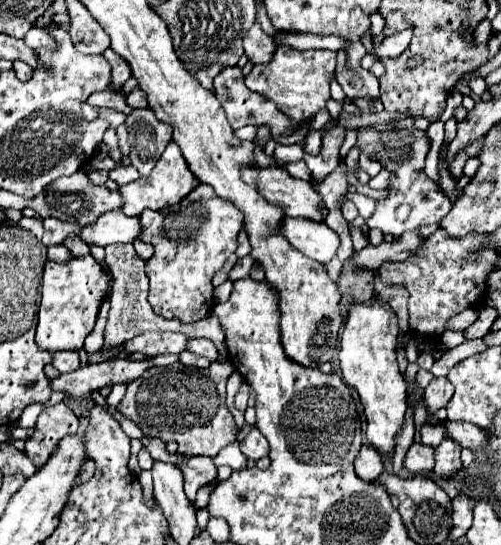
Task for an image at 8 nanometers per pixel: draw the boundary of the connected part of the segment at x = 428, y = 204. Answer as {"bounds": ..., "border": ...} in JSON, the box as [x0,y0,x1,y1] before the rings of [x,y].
{"bounds":[355,117,453,239],"border":[[[413,117],[393,119],[389,123],[375,123],[369,127],[363,127],[357,131],[357,143],[355,147],[359,151],[365,151],[365,155],[371,161],[379,161],[383,169],[391,171],[391,183],[389,183],[389,195],[385,199],[377,201],[375,213],[367,221],[369,229],[379,229],[381,233],[389,233],[393,237],[401,237],[407,231],[417,231],[419,237],[427,239],[441,219],[451,211],[453,203],[445,197],[445,193],[439,189],[435,181],[431,181],[423,167],[425,157],[431,149],[431,141],[427,137],[427,131],[421,131],[413,125]]]}

